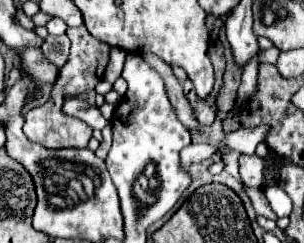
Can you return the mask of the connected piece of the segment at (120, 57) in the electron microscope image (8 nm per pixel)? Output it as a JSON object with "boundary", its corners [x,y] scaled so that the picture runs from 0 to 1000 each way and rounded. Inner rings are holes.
{"boundary":[[[378,193],[378,202],[365,210],[365,251],[359,251],[352,292],[345,292],[345,333],[378,342],[378,325],[398,309],[411,235],[418,235],[418,210],[405,210],[405,202],[391,202],[391,193]]]}

